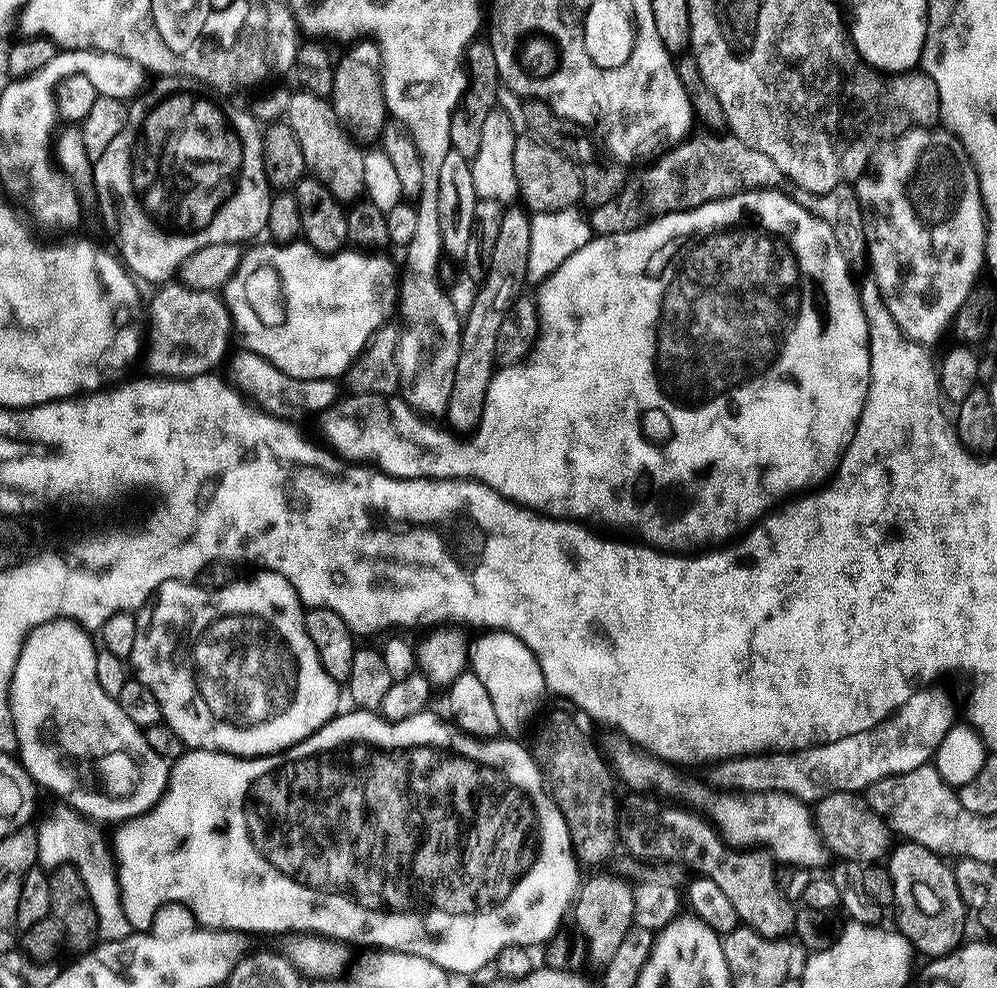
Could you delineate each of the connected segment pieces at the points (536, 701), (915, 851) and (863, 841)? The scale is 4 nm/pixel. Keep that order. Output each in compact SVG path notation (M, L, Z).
M488 630L477 636L480 637L476 644L474 640L470 650L470 671L482 678L482 686L490 690L507 735L519 737L519 732L535 718L536 711L543 706L544 696L548 692L540 659L513 632Z
M900 842L897 848L895 845L886 860L888 873L894 882L894 909L900 923L897 924L898 931L924 958L949 955L965 939L966 905L956 885L955 871L944 864L947 863L936 853L911 842Z
M831 792L814 804L814 819L825 849L836 858L861 866L872 866L889 855L890 830L883 819L880 820L860 801L859 795L851 792Z

